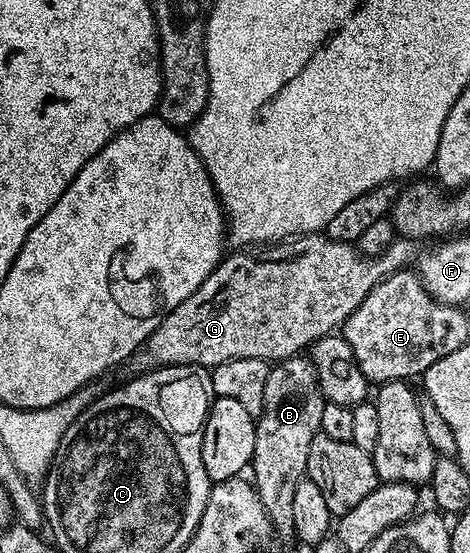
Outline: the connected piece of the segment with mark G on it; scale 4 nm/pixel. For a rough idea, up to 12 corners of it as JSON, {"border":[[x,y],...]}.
{"border":[[422,245],[234,251],[133,353],[140,374],[276,362],[336,333]]}

